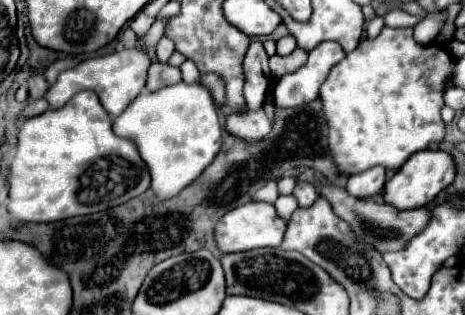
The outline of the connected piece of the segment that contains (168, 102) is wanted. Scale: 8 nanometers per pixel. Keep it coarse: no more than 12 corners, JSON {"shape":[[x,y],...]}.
{"shape":[[200,83],[140,93],[114,131],[138,145],[160,201],[222,145]]}

